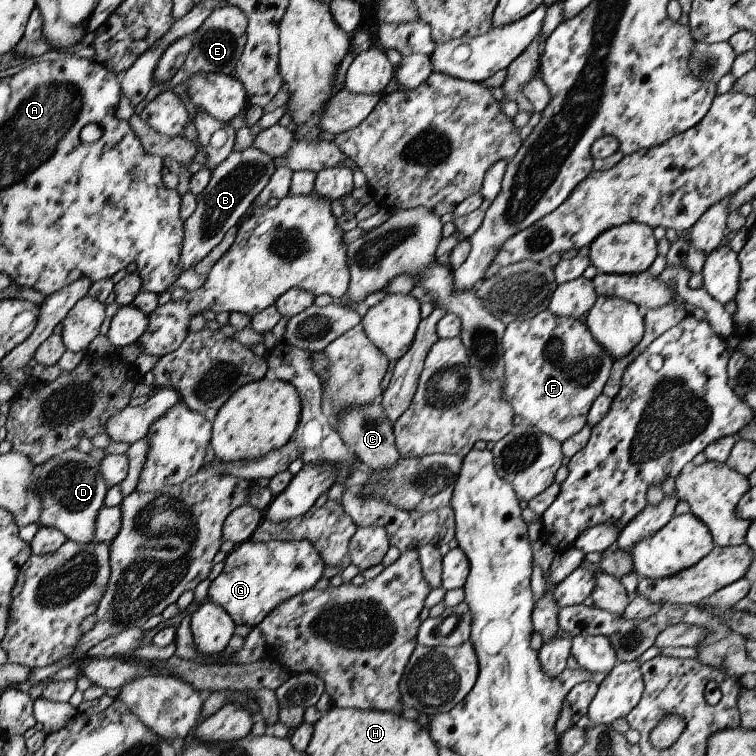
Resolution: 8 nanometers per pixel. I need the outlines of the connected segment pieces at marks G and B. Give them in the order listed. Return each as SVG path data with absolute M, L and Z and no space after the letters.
M306 539L301 541L246 542L225 558L222 572L208 591L208 600L222 607L236 625L255 627L280 603L302 594L320 580L326 567L320 553Z
M254 147L243 151L232 151L230 156L211 171L208 186L197 196L197 207L190 218L183 221L184 240L181 250L183 270L197 264L212 248L218 246L227 230L237 225L242 214L248 210L254 199L278 166L269 154Z

